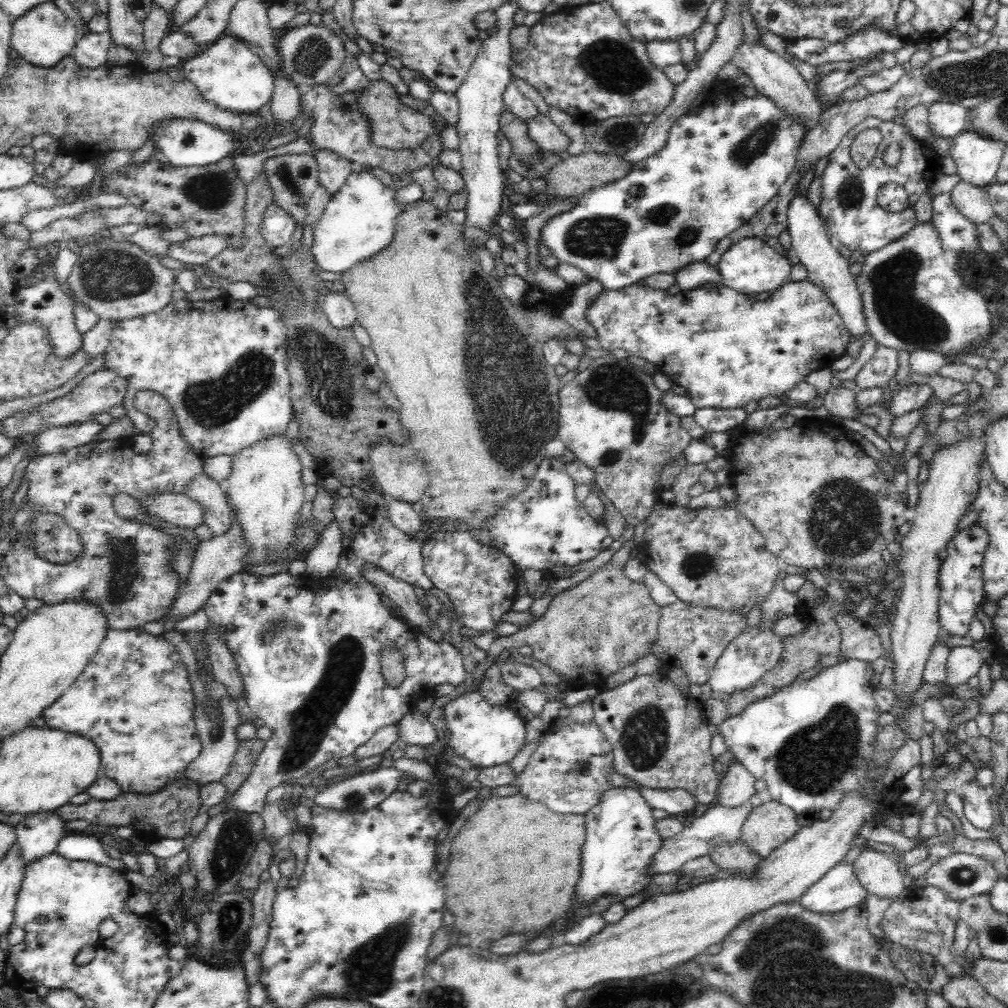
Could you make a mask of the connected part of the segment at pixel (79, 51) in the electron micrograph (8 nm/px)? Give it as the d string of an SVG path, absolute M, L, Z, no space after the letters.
M110 31L102 34L84 34L70 52L70 56L82 67L97 67L106 63L109 48L113 45Z

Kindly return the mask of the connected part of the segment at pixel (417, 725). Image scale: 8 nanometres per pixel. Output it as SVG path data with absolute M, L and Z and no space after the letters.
M415 711L404 714L394 724L394 727L398 729L399 744L414 744L423 747L437 739L436 731L421 712Z

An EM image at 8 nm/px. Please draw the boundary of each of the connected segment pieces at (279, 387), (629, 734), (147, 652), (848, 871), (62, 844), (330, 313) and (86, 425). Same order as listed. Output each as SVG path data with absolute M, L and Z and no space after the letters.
M181 294L173 297L172 300L162 309L146 316L130 318L118 322L116 330L110 336L110 346L106 348L107 357L104 364L106 368L116 371L119 377L122 377L127 382L127 394L124 398L123 405L127 410L127 416L133 422L136 433L150 435L155 427L154 419L146 416L138 410L135 404L136 397L139 393L154 393L166 399L169 407L172 409L176 417L180 434L190 445L191 451L198 455L198 458L206 460L212 456L228 455L234 456L246 447L252 446L255 442L265 438L270 438L278 433L284 433L286 424L290 415L293 412L290 402L290 381L287 370L284 364L284 329L279 314L268 308L256 306L250 300L234 300L230 296L221 296L218 299L209 301L188 301L185 295Z
M665 673L636 676L611 689L601 687L601 691L591 698L591 702L594 721L610 741L618 774L648 790L686 789L696 795L698 804L712 804L716 801L719 781L712 770L715 760L711 753L711 726L697 700L684 696Z
M143 629L135 630L110 630L102 639L100 647L92 654L89 666L78 678L72 686L50 706L44 710L44 720L47 727L53 730L62 731L64 733L76 734L82 738L91 740L99 750L100 766L104 774L113 780L121 789L122 793L142 793L150 794L160 791L166 782L178 776L178 773L187 768L190 762L194 762L198 758L202 750L202 739L197 730L197 720L195 720L194 712L196 712L196 696L190 685L190 674L187 665L182 660L178 648L171 641L161 636L152 636Z
M840 862L809 886L797 902L812 914L828 914L861 905L866 896L869 894L862 888L853 866Z
M69 833L61 838L56 845L55 853L66 860L81 860L82 862L94 862L96 865L106 866L114 871L124 872L125 865L120 857L110 857L103 849L102 843L89 833Z
M331 291L321 298L323 313L337 329L352 327L357 322L356 305L345 295L345 291Z
M94 420L48 427L38 434L35 447L30 450L37 449L39 452L36 455L43 455L68 450L74 446L96 444L106 427Z

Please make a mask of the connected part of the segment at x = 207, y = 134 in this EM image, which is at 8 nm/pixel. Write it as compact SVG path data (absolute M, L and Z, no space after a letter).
M172 119L169 123L163 124L161 130L154 138L156 152L164 154L172 167L204 167L216 165L216 162L225 160L238 151L236 144L230 134L224 130L219 130L206 122L196 119Z

